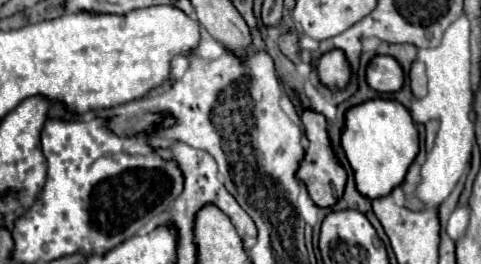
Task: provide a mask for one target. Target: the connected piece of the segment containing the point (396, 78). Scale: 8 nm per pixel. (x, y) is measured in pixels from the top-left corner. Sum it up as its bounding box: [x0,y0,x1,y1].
[366,56,404,92]

